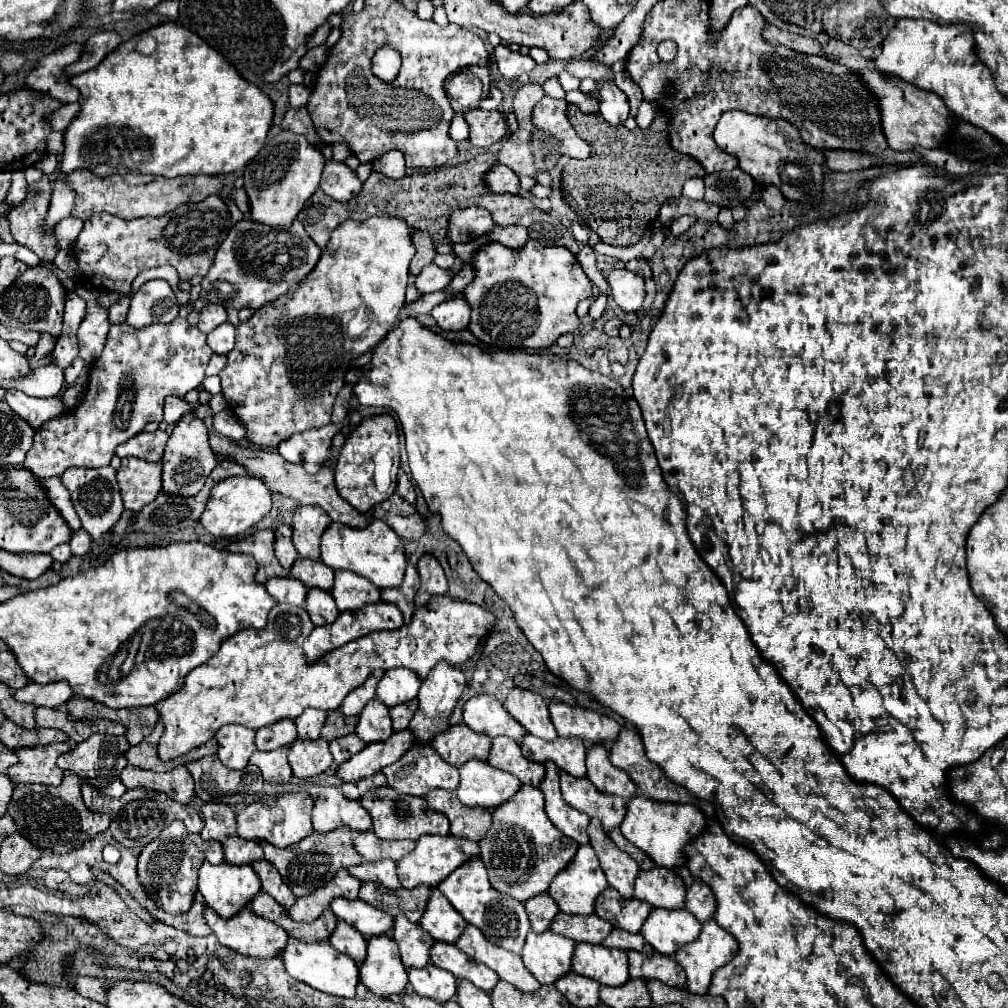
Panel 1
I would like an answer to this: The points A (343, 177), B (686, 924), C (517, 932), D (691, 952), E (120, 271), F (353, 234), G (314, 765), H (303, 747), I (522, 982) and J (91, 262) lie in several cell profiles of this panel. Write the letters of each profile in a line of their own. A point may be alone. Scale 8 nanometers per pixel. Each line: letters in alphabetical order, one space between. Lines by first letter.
A
B
C
D
E J
F
G H
I

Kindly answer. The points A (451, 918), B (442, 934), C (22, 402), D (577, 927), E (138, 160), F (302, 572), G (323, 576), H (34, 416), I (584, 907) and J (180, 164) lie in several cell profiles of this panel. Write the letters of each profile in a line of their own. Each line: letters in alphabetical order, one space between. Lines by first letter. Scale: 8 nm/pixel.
A B
C H
D
E J
F G
I

